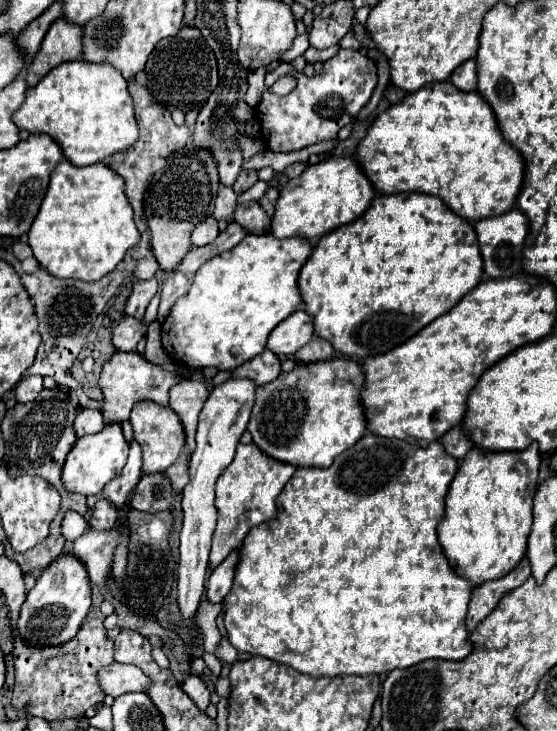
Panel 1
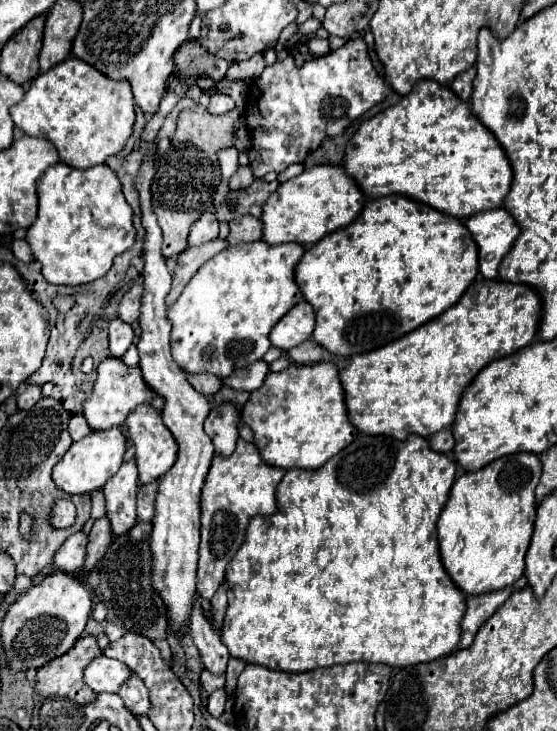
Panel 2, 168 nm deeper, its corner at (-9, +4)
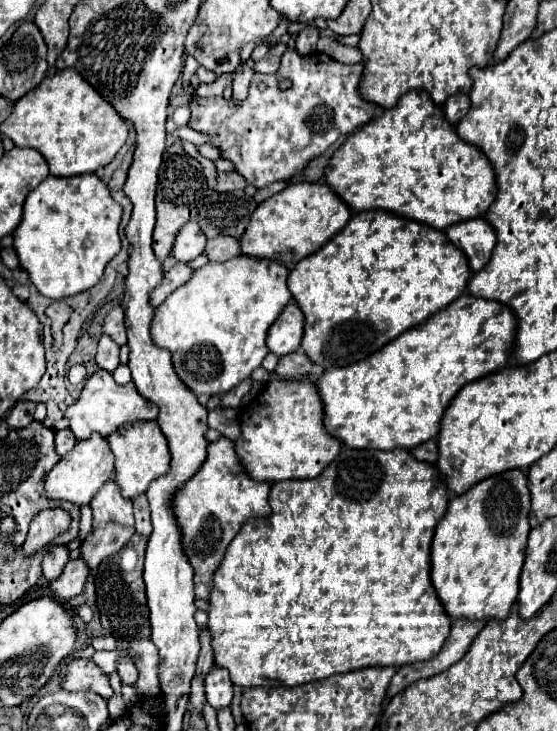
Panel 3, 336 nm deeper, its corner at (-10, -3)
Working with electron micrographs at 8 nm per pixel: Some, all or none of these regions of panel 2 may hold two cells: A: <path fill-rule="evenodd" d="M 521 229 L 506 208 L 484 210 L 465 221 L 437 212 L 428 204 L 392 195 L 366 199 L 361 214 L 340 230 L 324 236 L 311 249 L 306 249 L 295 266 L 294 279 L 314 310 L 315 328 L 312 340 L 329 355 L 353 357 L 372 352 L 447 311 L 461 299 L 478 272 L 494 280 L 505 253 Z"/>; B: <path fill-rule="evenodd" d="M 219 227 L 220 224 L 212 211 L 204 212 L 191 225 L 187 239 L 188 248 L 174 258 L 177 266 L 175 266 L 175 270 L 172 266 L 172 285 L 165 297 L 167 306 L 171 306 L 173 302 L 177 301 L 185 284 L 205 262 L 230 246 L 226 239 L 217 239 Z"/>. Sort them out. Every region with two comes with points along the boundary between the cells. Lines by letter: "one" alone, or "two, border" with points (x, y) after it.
A: two, border (464, 221), (464, 227), (472, 237), (477, 250), (478, 271)
B: two, border (216, 239), (202, 243), (188, 247)

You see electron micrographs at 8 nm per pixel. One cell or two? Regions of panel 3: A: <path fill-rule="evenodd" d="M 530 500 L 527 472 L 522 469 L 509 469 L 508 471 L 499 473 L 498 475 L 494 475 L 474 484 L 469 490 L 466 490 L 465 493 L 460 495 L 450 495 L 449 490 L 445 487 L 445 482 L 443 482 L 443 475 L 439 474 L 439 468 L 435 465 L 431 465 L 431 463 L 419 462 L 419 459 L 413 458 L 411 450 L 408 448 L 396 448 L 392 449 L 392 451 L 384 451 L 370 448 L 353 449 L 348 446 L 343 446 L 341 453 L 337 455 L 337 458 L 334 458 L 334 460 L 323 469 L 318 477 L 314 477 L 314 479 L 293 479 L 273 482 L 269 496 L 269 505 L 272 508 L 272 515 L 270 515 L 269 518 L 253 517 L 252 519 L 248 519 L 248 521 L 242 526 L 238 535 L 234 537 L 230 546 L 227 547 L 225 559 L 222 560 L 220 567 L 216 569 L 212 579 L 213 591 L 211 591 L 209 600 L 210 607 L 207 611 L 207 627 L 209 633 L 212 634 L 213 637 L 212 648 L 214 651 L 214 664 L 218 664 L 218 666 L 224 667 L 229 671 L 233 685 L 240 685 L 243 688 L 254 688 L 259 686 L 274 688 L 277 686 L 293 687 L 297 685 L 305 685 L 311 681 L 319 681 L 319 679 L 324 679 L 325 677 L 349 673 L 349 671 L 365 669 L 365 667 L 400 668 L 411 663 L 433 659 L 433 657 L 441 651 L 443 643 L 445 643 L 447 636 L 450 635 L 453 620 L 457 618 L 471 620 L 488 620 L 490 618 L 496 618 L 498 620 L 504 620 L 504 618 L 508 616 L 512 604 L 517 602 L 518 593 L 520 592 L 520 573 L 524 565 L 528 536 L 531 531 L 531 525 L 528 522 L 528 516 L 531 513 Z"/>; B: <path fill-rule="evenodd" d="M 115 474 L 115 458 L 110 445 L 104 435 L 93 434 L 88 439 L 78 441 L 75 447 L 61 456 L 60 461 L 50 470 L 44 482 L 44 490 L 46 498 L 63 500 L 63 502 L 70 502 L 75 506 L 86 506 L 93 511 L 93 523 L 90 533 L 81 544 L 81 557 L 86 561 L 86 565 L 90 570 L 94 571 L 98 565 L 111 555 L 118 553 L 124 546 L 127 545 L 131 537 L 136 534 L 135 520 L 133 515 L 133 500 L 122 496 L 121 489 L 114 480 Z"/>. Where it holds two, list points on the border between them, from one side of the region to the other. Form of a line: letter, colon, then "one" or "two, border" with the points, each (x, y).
A: two, border (450, 495), (447, 508), (433, 532), (429, 552), (429, 577), (439, 600), (453, 619)
B: two, border (113, 479), (109, 479), (97, 491), (89, 503)

